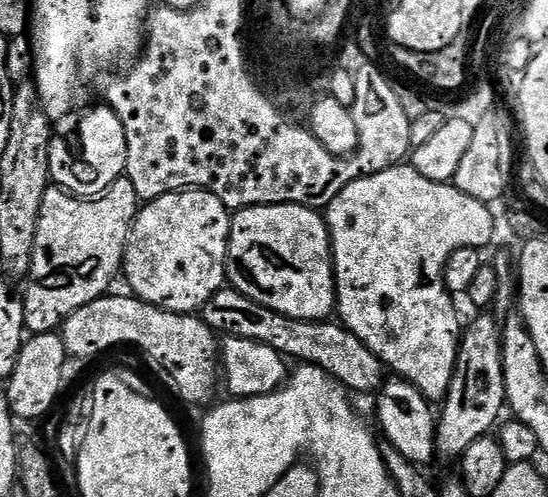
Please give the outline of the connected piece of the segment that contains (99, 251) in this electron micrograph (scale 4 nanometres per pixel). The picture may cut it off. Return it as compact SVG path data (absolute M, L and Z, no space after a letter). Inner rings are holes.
M126 176L105 190L99 198L77 198L52 184L45 193L38 220L39 237L34 240L32 267L28 294L23 295L26 324L33 331L51 334L63 327L64 321L78 308L105 297L124 265L124 253L128 247L127 231L132 229L142 205L142 195ZM52 226L81 226L88 230L80 246L64 247L60 234L48 234Z

